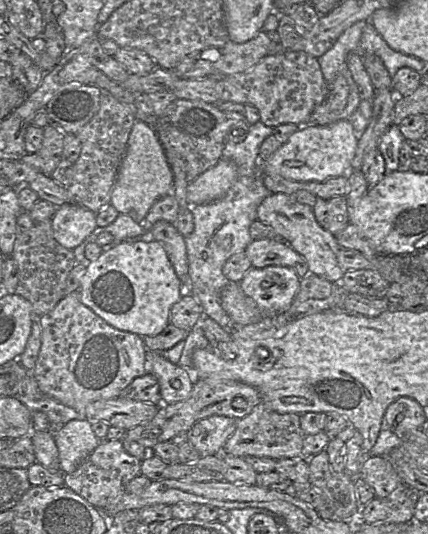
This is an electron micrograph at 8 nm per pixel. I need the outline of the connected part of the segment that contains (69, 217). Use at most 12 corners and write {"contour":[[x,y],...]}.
{"contour":[[73,203],[52,218],[54,238],[70,250],[96,227],[96,213]]}

